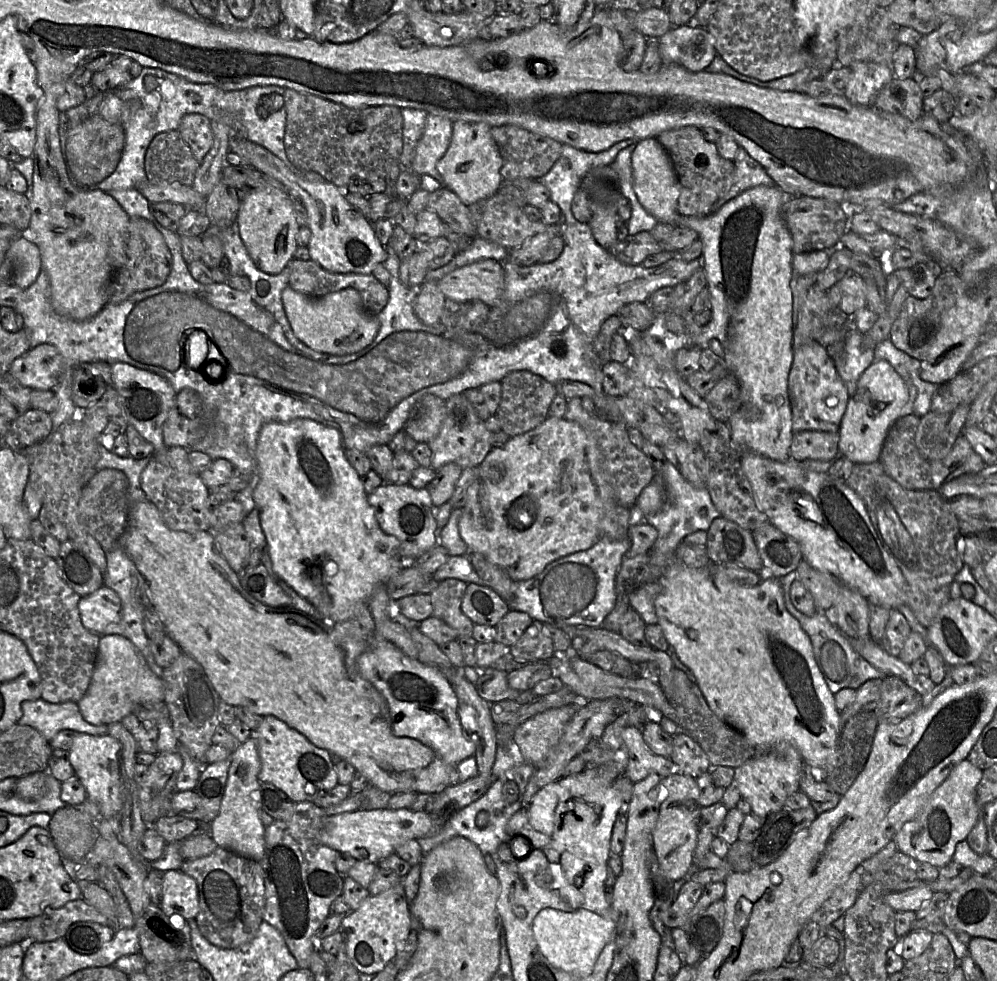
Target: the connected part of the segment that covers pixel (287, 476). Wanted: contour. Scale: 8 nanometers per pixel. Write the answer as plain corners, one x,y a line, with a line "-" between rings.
311,419
268,422
262,426
259,432
255,460
259,481
253,491
253,501
259,512
260,525
265,535
266,548
276,580
272,576
271,578
280,587
281,585
277,582
277,579
281,580
296,594
309,602
321,614
321,621
324,620
324,622
320,622
322,625
325,625
325,623
335,624
352,618
358,607
367,604
372,592
378,585
387,585
388,581
404,568
404,562
398,554
400,541
395,536
385,534
379,527
374,510
367,501
368,495
364,491
361,477
345,456
341,433
336,428

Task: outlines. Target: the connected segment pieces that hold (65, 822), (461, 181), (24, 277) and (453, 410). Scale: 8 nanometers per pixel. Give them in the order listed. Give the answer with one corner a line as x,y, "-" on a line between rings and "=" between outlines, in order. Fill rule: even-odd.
76,806
58,809
49,822
49,832
59,853
73,861
89,857
98,833
91,816
=
455,121
450,144
437,162
436,168
445,187
453,191
466,204
475,205
495,194
503,184
501,167
503,159
493,140
491,127
486,123
=
18,236
12,241
6,256
13,267
11,283
21,289
29,288
42,270
37,245
22,236
=
457,394
446,401
446,415
439,434
429,442
431,449
431,468
438,471
448,463
456,463
462,469
478,467
492,450
492,432
481,420
473,405
463,394

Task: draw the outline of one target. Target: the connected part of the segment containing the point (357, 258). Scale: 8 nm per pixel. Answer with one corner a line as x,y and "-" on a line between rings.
246,137
230,140
230,151
264,174
277,179
294,200
299,200
307,211
307,227
311,237
307,248
310,260
327,271
339,274
371,274
379,263
388,258
385,247
378,240
373,223
357,211
335,184
312,182
293,173
278,157

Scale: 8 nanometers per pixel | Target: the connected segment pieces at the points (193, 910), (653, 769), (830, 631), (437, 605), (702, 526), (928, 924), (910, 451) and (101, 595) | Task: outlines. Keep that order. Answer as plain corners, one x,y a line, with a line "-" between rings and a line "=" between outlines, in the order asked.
181,870
163,872
161,910
184,921
195,919
199,911
199,893
194,878
=
626,727
621,731
623,745
628,752
628,763
624,775
635,784
648,775
656,773
662,778
676,771
672,759
655,754
643,738
640,727
=
793,571
779,579
783,589
785,607
799,622
804,632
809,636
815,660
829,690
833,694
836,694
838,691
845,688
857,690
865,682
871,679
883,679
888,676
863,659
853,649
847,636
833,623
832,617
829,613
816,612
812,616
807,616
794,608
790,599
790,588
791,584
796,579
796,576
796,571
=
445,579
430,593
434,616
456,630
458,637
472,636
474,623
462,612
461,604
467,583
=
666,461
661,469
663,484
664,479
668,481
670,495
661,510
649,515
645,519
645,522
654,526
658,532
657,540
648,552
673,554
687,535
700,530
707,532
713,520
721,517
721,515
713,504
707,488
694,487
683,478
670,461
=
935,892
930,900
916,911
911,931
927,930
933,935
940,933
945,927
944,912
949,898
946,892
=
910,414
895,421
883,444
879,462
882,464
886,475
905,489
917,491
939,490
947,482
947,478
953,470
965,463
968,456
974,451
968,440
961,434
944,458
939,460
924,458
915,444
915,433
920,418
917,415
=
102,586
88,596
81,597
78,610
83,626
100,635
112,624
121,620
122,606
119,596
107,586

